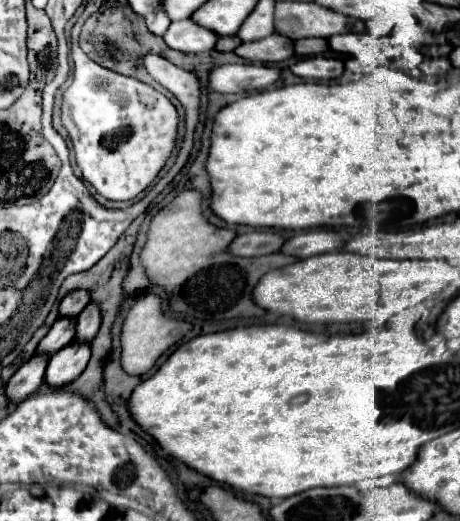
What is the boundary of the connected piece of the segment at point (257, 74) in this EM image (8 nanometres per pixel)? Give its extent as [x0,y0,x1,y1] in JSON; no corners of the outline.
[208,64,280,94]

